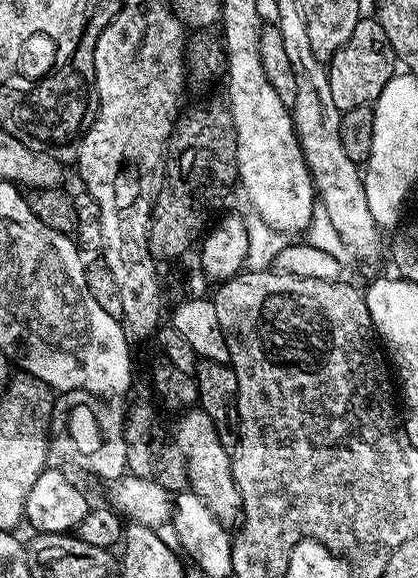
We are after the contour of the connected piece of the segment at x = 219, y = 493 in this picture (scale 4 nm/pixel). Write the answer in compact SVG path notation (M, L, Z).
M190 408L180 415L177 422L177 431L172 431L171 438L186 457L188 468L188 485L192 493L197 494L208 507L212 514L219 519L226 529L238 525L241 517L242 497L239 496L238 486L234 482L233 466L230 451L225 450L221 443L219 428L207 416L207 412L200 408Z

